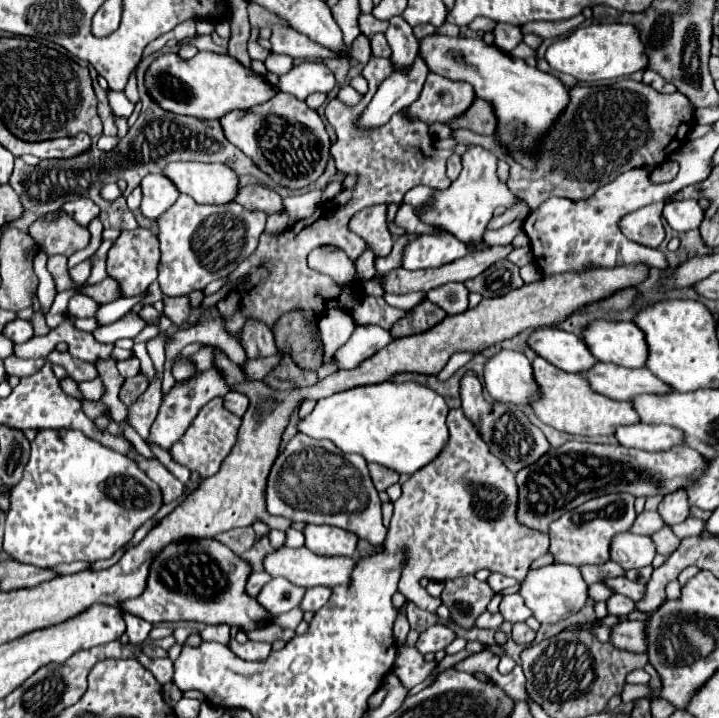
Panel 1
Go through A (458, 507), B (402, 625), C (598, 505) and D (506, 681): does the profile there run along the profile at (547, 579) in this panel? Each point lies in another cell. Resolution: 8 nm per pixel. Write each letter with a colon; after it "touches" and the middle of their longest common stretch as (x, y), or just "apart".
A: touches (526, 575)
B: apart
C: touches (567, 564)
D: apart

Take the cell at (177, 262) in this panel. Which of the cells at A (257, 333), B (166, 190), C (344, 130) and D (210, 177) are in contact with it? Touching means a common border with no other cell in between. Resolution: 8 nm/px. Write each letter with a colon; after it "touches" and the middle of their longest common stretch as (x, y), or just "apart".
A: apart
B: touches (169, 207)
C: touches (248, 256)
D: touches (204, 203)

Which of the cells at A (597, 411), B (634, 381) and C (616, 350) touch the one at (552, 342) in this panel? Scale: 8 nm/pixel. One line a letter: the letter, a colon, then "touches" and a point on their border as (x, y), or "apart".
A: touches (557, 367)
B: touches (589, 367)
C: touches (588, 349)

